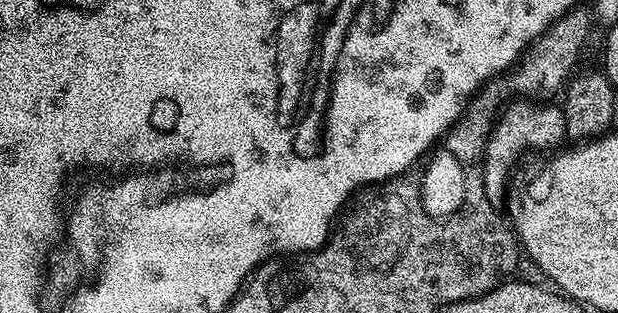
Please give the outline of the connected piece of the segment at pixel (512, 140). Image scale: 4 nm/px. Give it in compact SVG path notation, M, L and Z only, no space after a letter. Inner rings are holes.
M514 100L499 113L498 121L486 137L486 151L482 157L482 179L486 189L486 199L494 207L501 207L508 194L510 173L525 150L553 151L561 147L566 138L566 114L561 105L546 106L542 100Z

